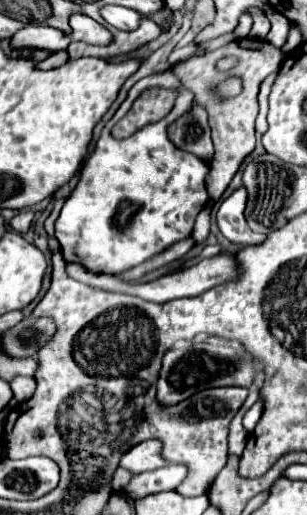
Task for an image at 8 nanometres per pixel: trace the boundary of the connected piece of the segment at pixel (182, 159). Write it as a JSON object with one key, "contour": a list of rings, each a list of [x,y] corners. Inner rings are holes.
{"contour":[[[162,70],[142,78],[130,88],[126,102],[104,128],[96,142],[96,150],[86,160],[79,181],[56,220],[54,236],[60,242],[64,260],[78,262],[96,274],[130,270],[170,244],[188,238],[196,214],[208,202],[206,176],[210,174],[210,162],[176,148],[166,136],[166,128],[192,110],[193,96],[190,92],[180,92],[164,120],[148,124],[124,140],[110,136],[114,122],[125,116],[134,98],[150,86],[178,88],[180,82],[172,72]]]}

